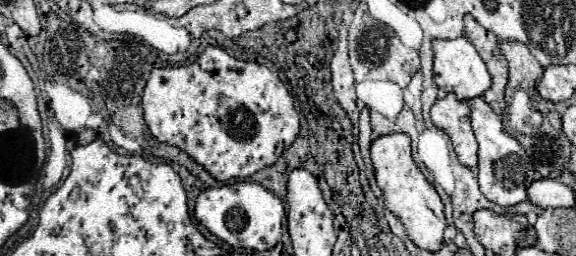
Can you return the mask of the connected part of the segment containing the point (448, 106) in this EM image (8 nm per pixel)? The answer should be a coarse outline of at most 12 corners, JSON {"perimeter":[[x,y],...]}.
{"perimeter":[[454,93],[430,109],[466,167],[478,163],[478,143],[468,119],[470,105]]}

